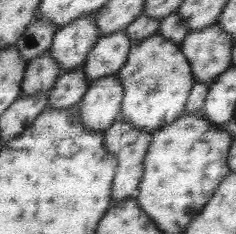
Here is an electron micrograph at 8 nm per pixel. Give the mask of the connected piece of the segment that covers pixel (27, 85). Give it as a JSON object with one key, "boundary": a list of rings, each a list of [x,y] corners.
{"boundary":[[[45,52],[40,57],[32,58],[26,66],[21,84],[21,96],[36,95],[36,93],[49,93],[60,75],[60,67],[54,57]]]}

